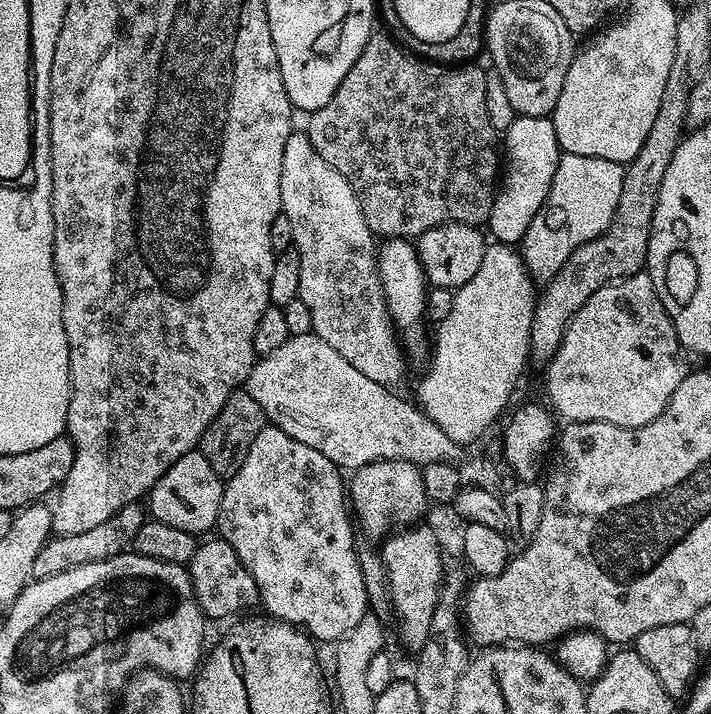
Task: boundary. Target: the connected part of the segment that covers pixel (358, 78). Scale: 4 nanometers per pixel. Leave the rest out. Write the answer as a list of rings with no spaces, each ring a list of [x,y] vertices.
[[[373,31],[372,37],[362,46],[362,54],[354,66],[342,78],[338,90],[334,90],[334,98],[326,102],[316,112],[307,117],[306,131],[314,150],[350,182],[358,202],[362,206],[362,214],[366,218],[366,226],[380,238],[418,238],[426,230],[439,224],[475,224],[484,226],[488,223],[488,215],[496,197],[498,187],[498,134],[494,126],[490,126],[490,118],[486,114],[486,72],[475,68],[472,62],[459,66],[433,64],[431,60],[423,59],[411,51],[403,52],[386,33]]]

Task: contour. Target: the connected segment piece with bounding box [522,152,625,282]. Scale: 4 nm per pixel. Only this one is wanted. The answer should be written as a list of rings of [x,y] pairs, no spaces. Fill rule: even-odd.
[[[563,153],[554,174],[546,202],[534,214],[522,241],[524,265],[536,282],[547,282],[562,270],[570,254],[578,246],[598,238],[610,226],[618,210],[618,197],[622,194],[625,165],[606,158],[582,154]]]

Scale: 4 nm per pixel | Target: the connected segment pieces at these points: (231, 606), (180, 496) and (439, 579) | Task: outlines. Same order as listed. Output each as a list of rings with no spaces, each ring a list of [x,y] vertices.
[[[213,538],[205,542],[197,543],[196,553],[186,565],[188,577],[192,580],[192,589],[196,595],[198,606],[203,610],[209,621],[224,620],[243,608],[257,607],[260,591],[246,566],[234,554],[234,546],[230,542]]]
[[[198,450],[188,452],[152,488],[146,497],[146,508],[151,519],[166,522],[166,526],[175,526],[177,530],[186,530],[193,534],[213,531],[222,506],[222,494],[225,481],[214,474],[214,466]]]
[[[412,526],[407,530],[396,530],[383,541],[384,548],[379,549],[380,557],[384,563],[384,568],[388,572],[388,593],[392,599],[391,615],[396,616],[396,628],[400,631],[400,636],[404,639],[406,647],[412,654],[419,654],[426,638],[432,629],[434,620],[434,610],[440,601],[440,589],[446,579],[444,572],[444,556],[440,553],[440,540],[428,528]]]

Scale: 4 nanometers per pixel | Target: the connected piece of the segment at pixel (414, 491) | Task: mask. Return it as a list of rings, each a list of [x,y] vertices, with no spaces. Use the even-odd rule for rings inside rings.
[[[390,459],[367,463],[366,466],[355,469],[351,476],[353,478],[348,482],[348,498],[357,521],[360,520],[370,536],[382,538],[396,527],[417,523],[417,519],[429,505],[420,468],[405,460]]]

